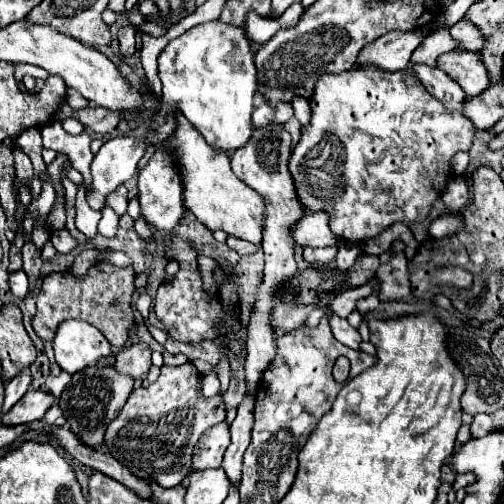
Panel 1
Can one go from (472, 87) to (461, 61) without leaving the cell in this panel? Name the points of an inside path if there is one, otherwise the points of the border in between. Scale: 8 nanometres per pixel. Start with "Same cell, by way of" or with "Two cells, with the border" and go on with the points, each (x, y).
Same cell, by way of (474, 75)

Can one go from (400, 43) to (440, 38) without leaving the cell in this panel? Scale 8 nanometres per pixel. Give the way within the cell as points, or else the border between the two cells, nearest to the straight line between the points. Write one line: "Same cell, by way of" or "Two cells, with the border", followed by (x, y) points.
Two cells, with the border (410, 63), (413, 52), (417, 49), (417, 46), (420, 46), (421, 42), (423, 42), (423, 40), (430, 34), (431, 28)

